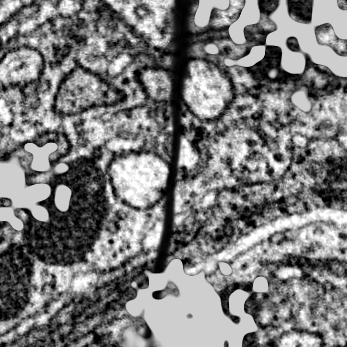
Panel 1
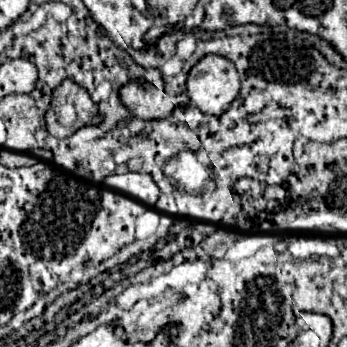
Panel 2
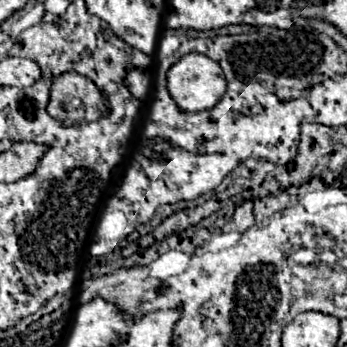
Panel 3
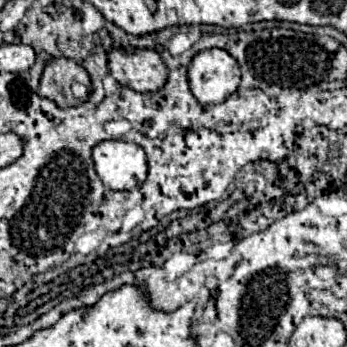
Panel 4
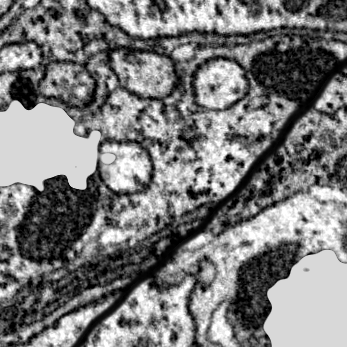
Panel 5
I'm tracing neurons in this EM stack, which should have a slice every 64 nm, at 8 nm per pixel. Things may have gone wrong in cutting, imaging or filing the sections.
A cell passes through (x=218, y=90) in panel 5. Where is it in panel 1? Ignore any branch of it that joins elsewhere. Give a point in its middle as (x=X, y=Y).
(x=206, y=90)

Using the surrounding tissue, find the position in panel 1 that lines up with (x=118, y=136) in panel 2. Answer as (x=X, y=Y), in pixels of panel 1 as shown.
(x=126, y=113)

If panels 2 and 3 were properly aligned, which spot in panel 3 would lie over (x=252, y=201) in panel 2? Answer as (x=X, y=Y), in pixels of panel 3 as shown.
(x=258, y=186)

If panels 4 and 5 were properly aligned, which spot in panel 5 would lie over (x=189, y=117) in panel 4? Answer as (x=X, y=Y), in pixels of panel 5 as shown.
(x=198, y=126)

